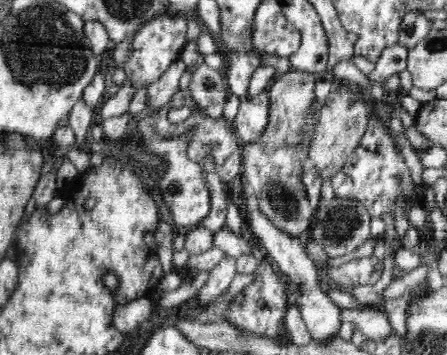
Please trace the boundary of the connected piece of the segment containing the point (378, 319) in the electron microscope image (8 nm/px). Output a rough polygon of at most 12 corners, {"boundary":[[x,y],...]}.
{"boundary":[[380,306],[341,309],[341,319],[373,339],[393,331]]}

